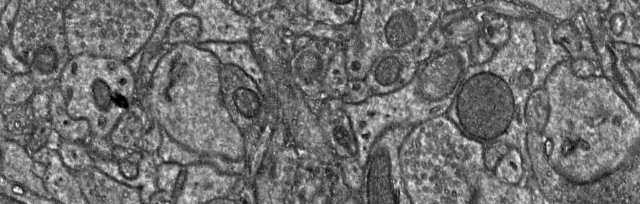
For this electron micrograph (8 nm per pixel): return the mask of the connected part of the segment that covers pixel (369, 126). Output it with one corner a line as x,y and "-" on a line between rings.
469,43
461,46
447,45
418,63
412,80
404,87
388,94
372,93
358,104
346,101
344,111
350,119
356,138
356,158
360,165
365,166
373,143
386,129
399,125
416,126
437,116
446,115
471,65

